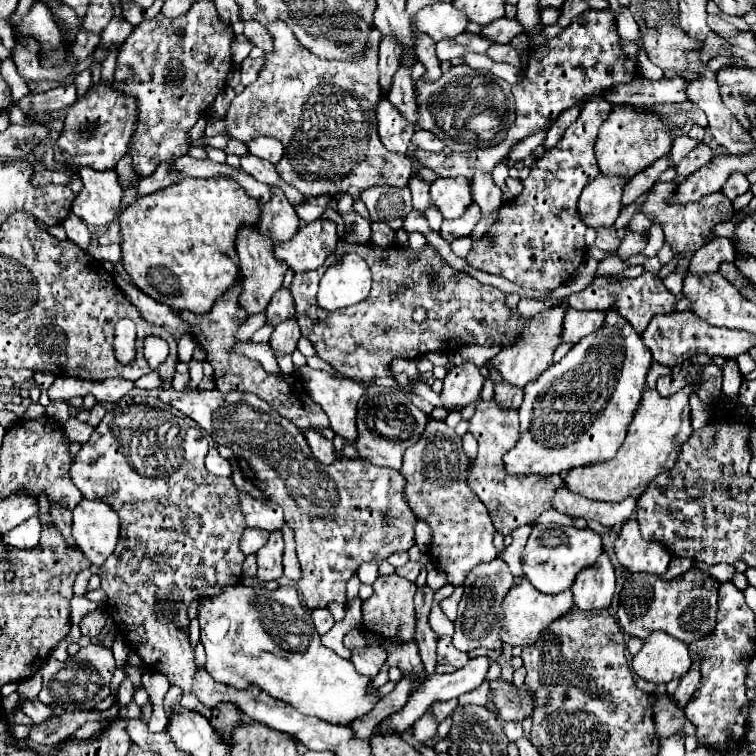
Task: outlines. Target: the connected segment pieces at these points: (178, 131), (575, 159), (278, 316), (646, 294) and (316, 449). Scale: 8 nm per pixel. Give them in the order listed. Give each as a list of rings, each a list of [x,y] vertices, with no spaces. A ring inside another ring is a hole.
[[[190,8],[190,12],[188,14],[184,14],[184,16],[180,16],[180,18],[166,18],[161,13],[152,19],[144,19],[142,24],[138,24],[136,28],[134,28],[134,32],[128,36],[128,40],[124,42],[124,46],[120,48],[120,52],[118,52],[118,64],[120,66],[126,66],[126,68],[130,68],[132,70],[132,76],[134,76],[134,80],[118,80],[118,76],[116,76],[116,88],[120,88],[122,92],[130,92],[132,96],[136,96],[136,100],[138,100],[138,128],[136,128],[136,134],[132,136],[132,146],[130,146],[130,156],[132,156],[132,166],[134,166],[134,170],[140,174],[140,176],[150,176],[150,174],[154,174],[154,170],[160,166],[160,164],[170,164],[170,172],[176,172],[176,168],[172,166],[180,156],[184,156],[186,152],[188,152],[188,148],[190,148],[190,128],[198,122],[198,118],[212,106],[212,102],[214,102],[214,98],[224,90],[224,86],[226,86],[226,76],[228,76],[228,72],[230,72],[230,68],[232,68],[232,56],[230,56],[230,42],[232,42],[232,38],[234,38],[234,34],[228,30],[228,26],[220,26],[220,18],[216,16],[214,18],[214,8],[212,8],[212,12],[210,10],[206,10],[206,8]]]
[[[604,98],[588,100],[582,106],[578,120],[564,132],[562,140],[532,164],[522,194],[502,206],[498,222],[482,240],[472,244],[470,266],[534,290],[554,290],[576,274],[586,248],[586,224],[580,220],[576,204],[582,188],[600,174],[594,142],[612,108]]]
[[[278,290],[278,292],[274,294],[274,298],[270,300],[268,308],[266,308],[266,324],[278,326],[278,324],[284,322],[286,318],[290,318],[292,312],[294,312],[292,294],[286,292],[286,290]]]
[[[644,272],[642,276],[632,278],[632,280],[614,280],[614,278],[608,278],[608,276],[598,276],[594,278],[594,282],[586,290],[582,290],[578,294],[572,294],[568,298],[568,306],[576,308],[576,310],[608,312],[608,308],[612,304],[616,304],[618,312],[634,326],[634,330],[638,334],[644,332],[644,328],[650,324],[650,320],[656,314],[672,312],[672,308],[658,308],[658,306],[672,306],[674,302],[676,302],[674,294],[670,294],[670,290],[666,290],[666,286],[662,286],[662,282],[654,274],[648,274],[648,272]]]
[[[304,430],[304,438],[308,440],[308,446],[310,446],[310,450],[312,450],[312,454],[314,454],[316,460],[320,460],[322,464],[336,462],[332,442],[326,440],[322,434],[318,434],[314,430]]]

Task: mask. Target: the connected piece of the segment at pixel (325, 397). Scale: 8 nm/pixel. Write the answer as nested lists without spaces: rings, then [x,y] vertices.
[[[304,366],[296,372],[310,392],[312,400],[322,406],[330,418],[330,428],[334,434],[342,436],[346,442],[356,442],[356,404],[366,388],[350,378],[334,378],[324,370],[312,370]]]

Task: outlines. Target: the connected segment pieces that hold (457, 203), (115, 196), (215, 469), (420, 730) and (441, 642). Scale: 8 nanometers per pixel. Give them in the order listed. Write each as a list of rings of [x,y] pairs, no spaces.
[[[438,178],[432,188],[432,202],[440,208],[444,218],[460,218],[472,204],[470,180],[460,178]]]
[[[78,168],[78,176],[84,188],[72,202],[72,212],[90,226],[108,226],[120,212],[122,200],[116,170],[96,172],[94,168]]]
[[[210,448],[208,456],[206,456],[206,468],[208,468],[208,472],[212,472],[216,476],[230,476],[232,474],[228,460],[222,458],[216,448]]]
[[[428,710],[426,716],[422,716],[422,718],[416,722],[416,726],[414,726],[414,736],[416,736],[416,740],[418,740],[418,742],[424,742],[424,740],[432,738],[432,736],[436,734],[436,726],[438,726],[438,724],[436,724],[432,712]]]
[[[440,636],[438,638],[438,662],[440,664],[452,664],[454,668],[462,668],[468,662],[468,654],[460,652],[454,648],[450,636]]]

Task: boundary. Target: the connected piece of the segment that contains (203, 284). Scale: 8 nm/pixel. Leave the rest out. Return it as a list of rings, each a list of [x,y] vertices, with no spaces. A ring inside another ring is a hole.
[[[184,178],[160,192],[138,198],[122,210],[122,266],[130,280],[154,300],[180,312],[210,312],[214,302],[238,282],[236,232],[244,226],[256,226],[260,220],[260,204],[250,198],[236,180],[230,178]]]

